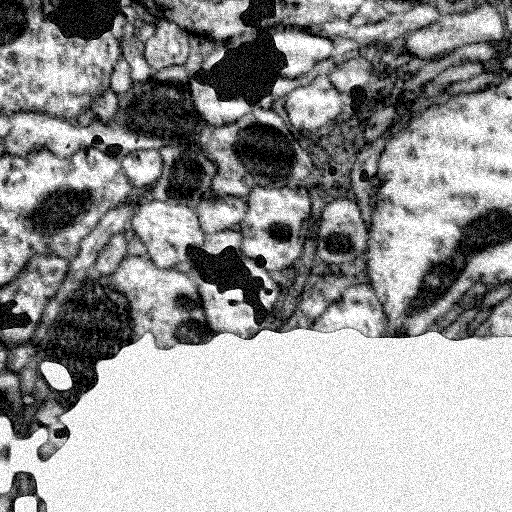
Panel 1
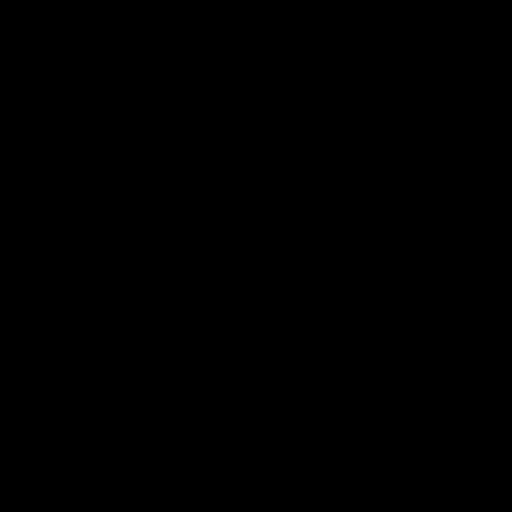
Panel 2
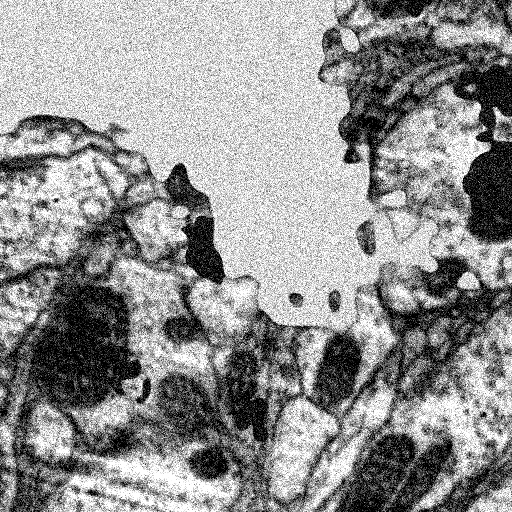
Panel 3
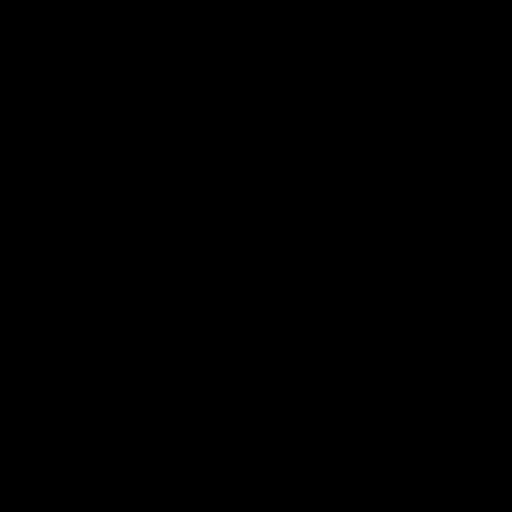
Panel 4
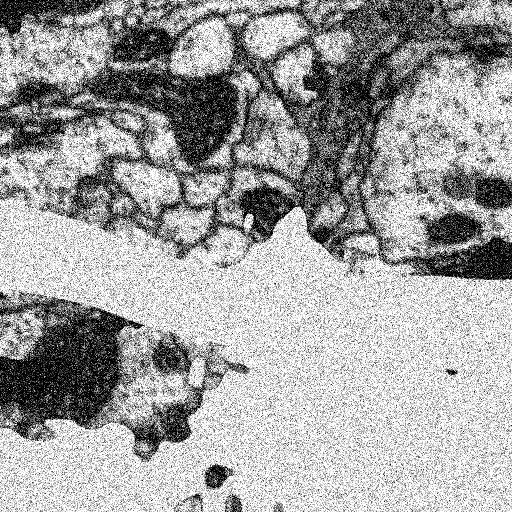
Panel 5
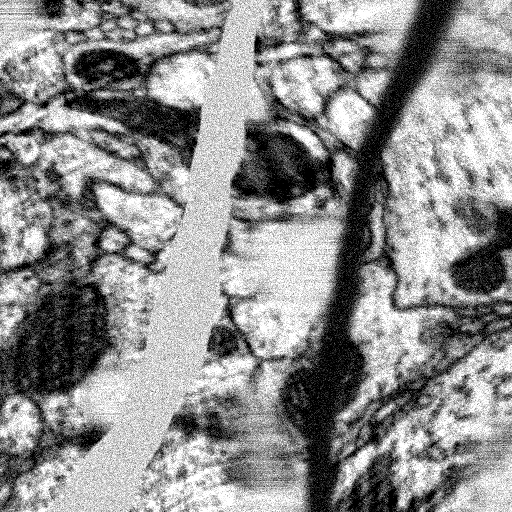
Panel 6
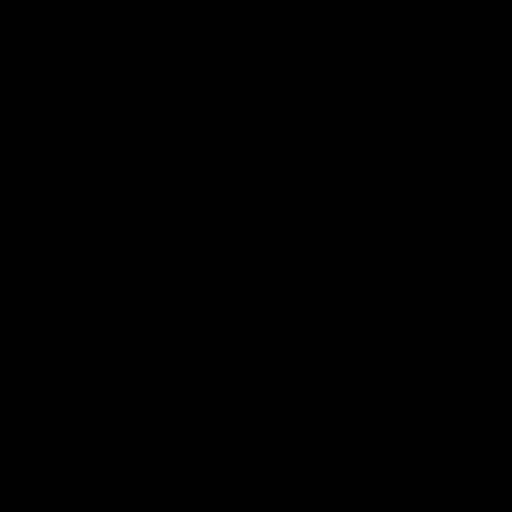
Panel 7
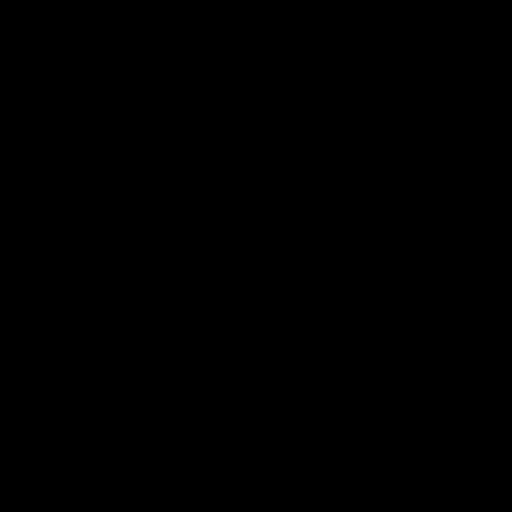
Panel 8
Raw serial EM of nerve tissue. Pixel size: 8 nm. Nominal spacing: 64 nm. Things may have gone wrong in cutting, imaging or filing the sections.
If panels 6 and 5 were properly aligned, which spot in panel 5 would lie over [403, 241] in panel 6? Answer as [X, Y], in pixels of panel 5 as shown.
[382, 208]

